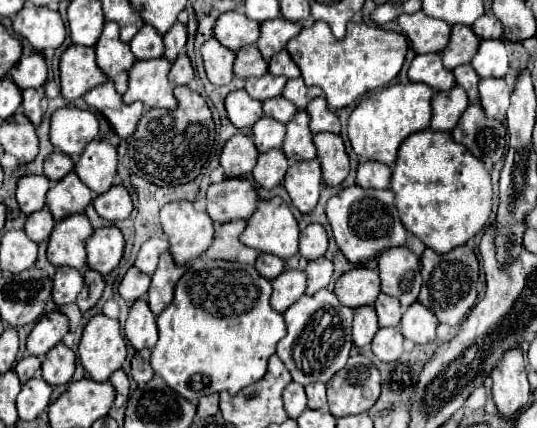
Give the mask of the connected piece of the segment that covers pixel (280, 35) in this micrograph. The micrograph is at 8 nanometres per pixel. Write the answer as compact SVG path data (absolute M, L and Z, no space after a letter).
M283 17L263 21L261 23L261 37L257 41L257 47L263 55L263 59L269 61L275 53L285 49L289 39L297 37L301 31L303 31L303 23L293 23L293 21L287 21Z

